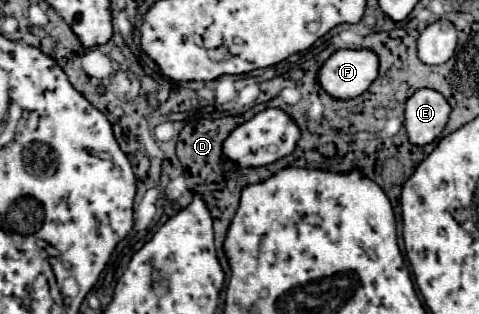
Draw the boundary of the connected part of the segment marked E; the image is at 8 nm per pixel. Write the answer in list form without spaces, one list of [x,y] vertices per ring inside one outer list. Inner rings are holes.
[[[431,88],[417,90],[405,102],[405,130],[411,144],[425,146],[439,138],[447,120],[451,106],[445,96]]]

